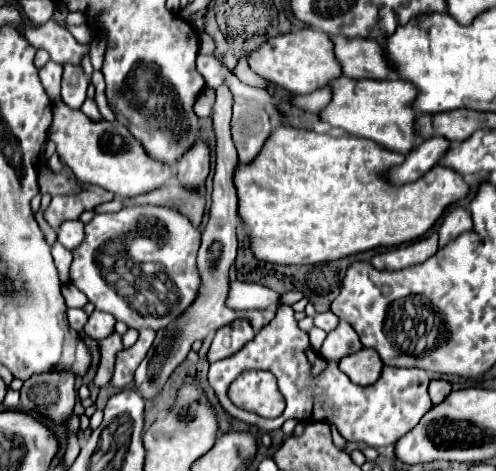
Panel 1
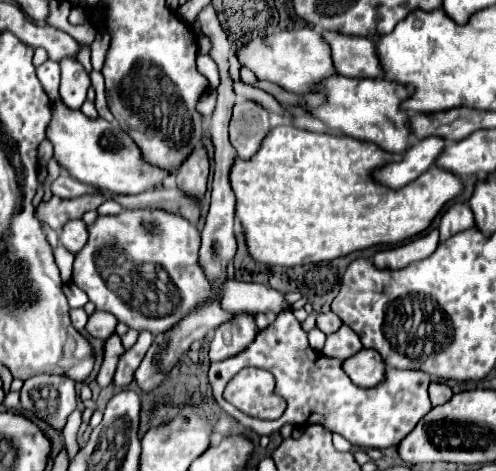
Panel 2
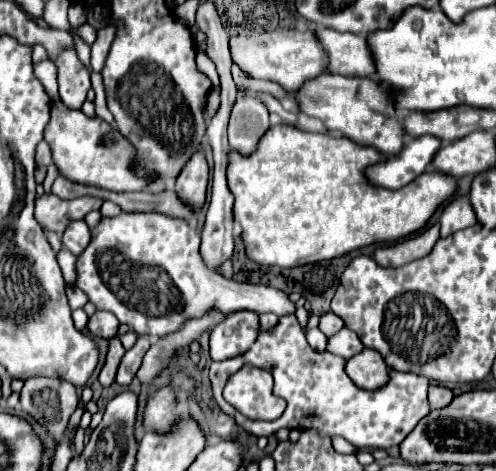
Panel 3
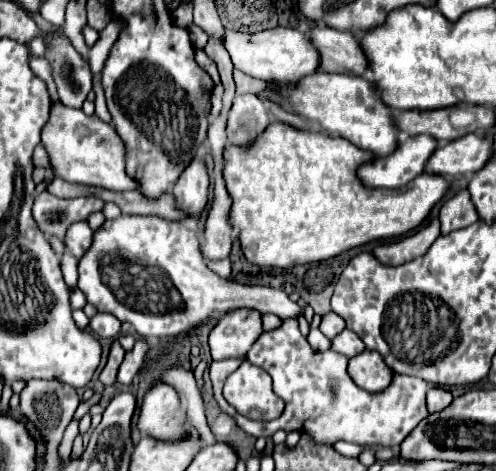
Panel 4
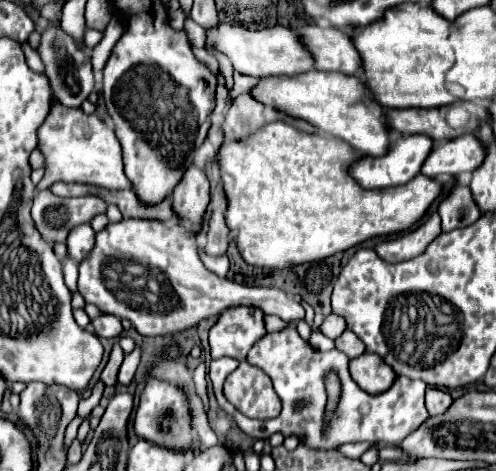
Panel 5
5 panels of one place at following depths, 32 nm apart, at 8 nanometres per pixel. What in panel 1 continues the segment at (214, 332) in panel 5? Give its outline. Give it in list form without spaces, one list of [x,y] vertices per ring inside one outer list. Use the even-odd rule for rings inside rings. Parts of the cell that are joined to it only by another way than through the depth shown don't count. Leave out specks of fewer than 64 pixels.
[[[240,318],[234,320],[228,326],[222,326],[216,334],[214,340],[210,344],[210,352],[208,352],[208,362],[216,362],[216,360],[224,360],[232,354],[236,354],[238,350],[244,348],[246,342],[250,342],[254,338],[254,328],[248,320]]]

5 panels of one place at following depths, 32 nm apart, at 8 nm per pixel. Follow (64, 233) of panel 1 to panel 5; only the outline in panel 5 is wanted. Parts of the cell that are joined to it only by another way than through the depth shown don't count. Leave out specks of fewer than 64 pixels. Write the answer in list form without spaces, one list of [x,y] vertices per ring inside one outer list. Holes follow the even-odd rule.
[[[82,224],[80,228],[74,228],[72,236],[68,236],[68,242],[66,242],[68,254],[76,262],[82,262],[92,252],[92,248],[94,248],[94,242],[96,242],[94,236],[96,236],[96,232],[92,230],[90,224],[86,224],[86,226]]]

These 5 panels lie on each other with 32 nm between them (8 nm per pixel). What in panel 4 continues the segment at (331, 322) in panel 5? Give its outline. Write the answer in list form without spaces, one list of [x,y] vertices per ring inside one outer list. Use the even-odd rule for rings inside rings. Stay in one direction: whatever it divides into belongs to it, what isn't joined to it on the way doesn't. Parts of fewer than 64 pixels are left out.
[[[330,312],[330,314],[326,314],[324,318],[322,318],[322,324],[320,324],[320,330],[322,330],[322,334],[324,336],[328,336],[328,338],[334,338],[334,336],[338,336],[342,330],[344,330],[344,320],[340,318],[340,316],[336,316],[334,312]]]

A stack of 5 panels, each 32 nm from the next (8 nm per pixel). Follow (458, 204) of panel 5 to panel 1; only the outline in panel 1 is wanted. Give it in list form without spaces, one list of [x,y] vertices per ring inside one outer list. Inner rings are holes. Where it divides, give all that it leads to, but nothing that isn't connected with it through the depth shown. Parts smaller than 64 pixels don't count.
[[[452,206],[446,216],[442,218],[442,226],[438,230],[440,234],[440,246],[444,246],[448,240],[456,238],[460,232],[472,230],[472,216],[464,206]]]

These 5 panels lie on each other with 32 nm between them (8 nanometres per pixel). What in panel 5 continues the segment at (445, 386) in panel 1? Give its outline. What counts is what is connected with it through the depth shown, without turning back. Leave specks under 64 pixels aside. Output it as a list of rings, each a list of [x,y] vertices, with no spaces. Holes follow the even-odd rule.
[[[428,388],[426,392],[426,408],[430,412],[430,416],[438,416],[438,414],[444,414],[450,404],[452,404],[452,396],[446,394],[444,390],[438,390],[438,388]]]

